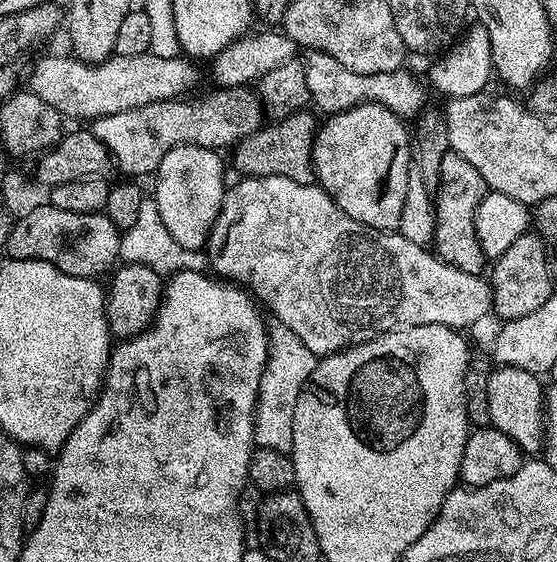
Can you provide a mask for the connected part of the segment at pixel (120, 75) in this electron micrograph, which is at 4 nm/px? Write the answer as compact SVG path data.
M50 54L37 60L28 78L27 89L36 93L44 102L56 109L61 115L70 120L87 120L92 122L110 116L112 113L127 112L129 109L138 108L140 105L150 104L152 101L164 101L177 99L179 97L176 89L177 75L168 74L164 76L158 68L151 68L154 64L153 55L138 56L111 56L101 63L87 64L81 62L77 57L58 56Z

